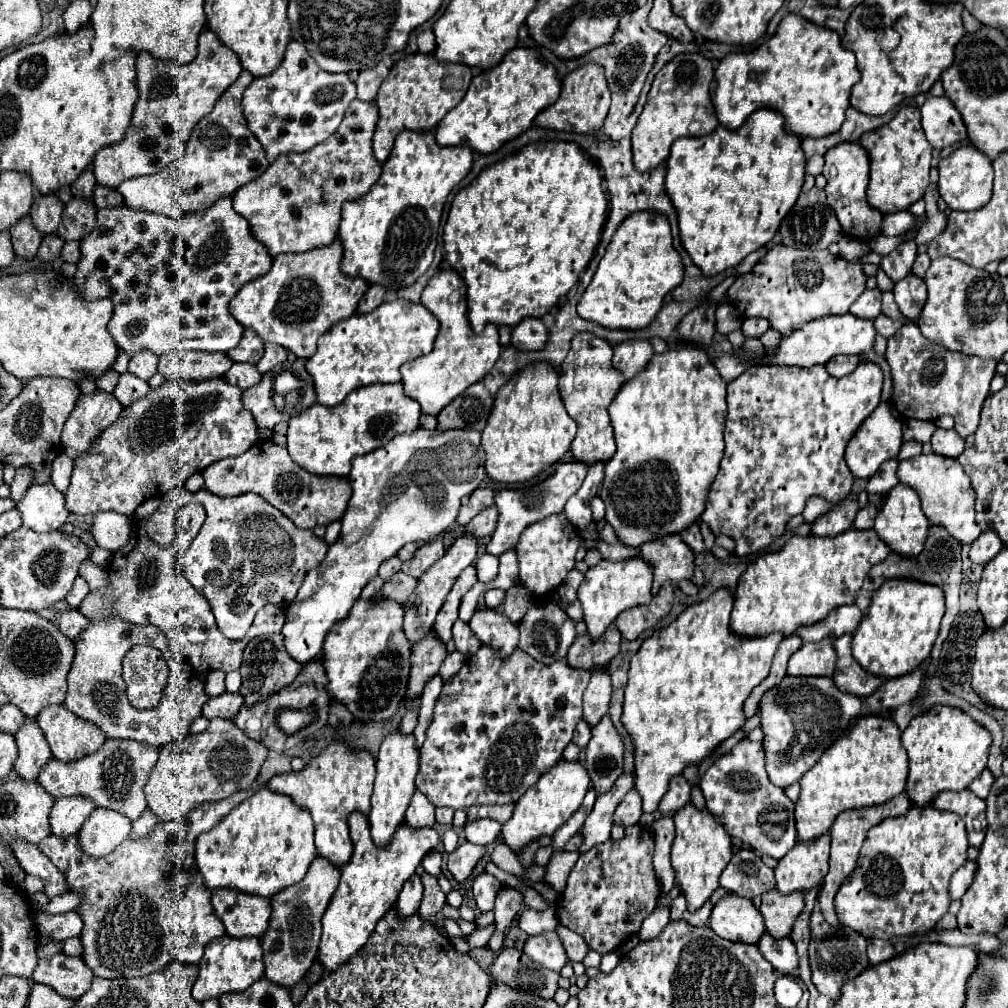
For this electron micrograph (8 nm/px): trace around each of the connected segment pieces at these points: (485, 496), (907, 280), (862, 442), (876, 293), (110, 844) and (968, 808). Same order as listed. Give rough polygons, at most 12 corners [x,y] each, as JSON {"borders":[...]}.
{"borders":[[[476,489],[460,509],[458,525],[468,525],[494,503],[494,489]],[[910,273],[894,285],[900,311],[918,319],[926,303],[924,279]],[[880,403],[848,441],[854,477],[872,477],[902,447],[902,417]],[[866,289],[852,305],[854,315],[876,319],[882,311],[882,291]],[[94,809],[78,837],[92,857],[112,853],[130,835],[130,819]],[[942,791],[936,809],[954,811],[966,823],[968,841],[980,847],[986,829],[986,801],[972,791]]]}

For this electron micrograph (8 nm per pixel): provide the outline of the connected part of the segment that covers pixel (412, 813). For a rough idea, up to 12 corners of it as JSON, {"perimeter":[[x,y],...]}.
{"perimeter":[[416,791],[406,811],[412,827],[432,827],[434,807]]}

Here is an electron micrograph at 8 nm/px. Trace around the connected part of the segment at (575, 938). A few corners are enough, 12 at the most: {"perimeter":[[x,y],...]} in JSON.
{"perimeter":[[558,925],[570,961],[582,961],[588,953],[584,939],[568,927]]}

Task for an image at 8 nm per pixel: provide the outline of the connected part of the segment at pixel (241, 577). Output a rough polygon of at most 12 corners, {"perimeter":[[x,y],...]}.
{"perimeter":[[174,487],[176,509],[206,521],[178,561],[218,629],[242,639],[264,605],[286,609],[328,543],[256,493]]}

